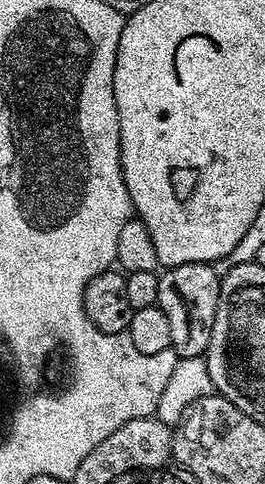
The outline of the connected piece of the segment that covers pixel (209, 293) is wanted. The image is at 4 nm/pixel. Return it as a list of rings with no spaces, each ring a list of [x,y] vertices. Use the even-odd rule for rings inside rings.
[[[180,263],[177,268],[165,270],[160,275],[156,306],[166,313],[171,350],[179,358],[198,358],[207,352],[210,333],[214,333],[214,317],[218,313],[220,281],[221,276],[216,275],[210,263]]]

